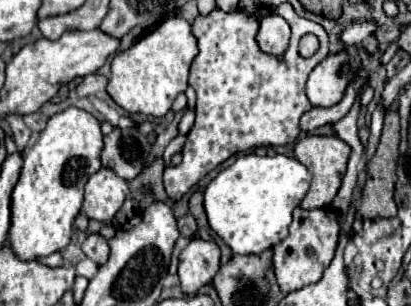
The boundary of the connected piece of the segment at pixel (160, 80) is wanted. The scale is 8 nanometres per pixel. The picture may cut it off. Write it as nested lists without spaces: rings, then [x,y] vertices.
[[[181,16],[167,18],[153,32],[139,38],[131,48],[113,58],[107,94],[129,114],[141,112],[161,118],[171,110],[177,94],[185,92],[189,66],[195,56],[197,40],[191,34],[191,24]]]

